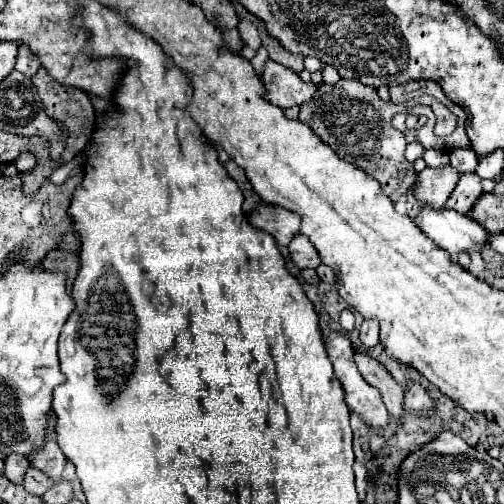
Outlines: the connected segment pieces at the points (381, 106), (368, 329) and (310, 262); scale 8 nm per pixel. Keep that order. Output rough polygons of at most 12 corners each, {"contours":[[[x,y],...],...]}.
{"contours":[[[359,80],[321,84],[301,106],[339,158],[397,202],[417,178],[381,100]],[[365,320],[359,340],[365,348],[379,344],[379,324]],[[303,234],[291,240],[289,252],[299,270],[321,264],[315,246]]]}

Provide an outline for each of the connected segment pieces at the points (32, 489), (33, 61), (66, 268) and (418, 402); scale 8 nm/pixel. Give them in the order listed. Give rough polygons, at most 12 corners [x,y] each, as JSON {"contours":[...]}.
{"contours":[[[29,468],[23,488],[43,496],[55,482],[37,468]],[[19,46],[17,70],[27,78],[41,68],[39,58],[27,48]],[[49,250],[43,270],[65,272],[67,288],[79,270],[79,256],[65,250]],[[409,382],[405,410],[429,410],[433,402],[421,384]]]}

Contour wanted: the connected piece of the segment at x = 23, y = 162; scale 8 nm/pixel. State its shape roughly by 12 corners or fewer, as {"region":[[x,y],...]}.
{"region":[[23,152],[13,163],[19,172],[32,170],[37,159]]}

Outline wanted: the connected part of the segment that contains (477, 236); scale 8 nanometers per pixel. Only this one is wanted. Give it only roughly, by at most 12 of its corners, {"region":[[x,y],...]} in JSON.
{"region":[[421,208],[415,224],[449,254],[481,252],[491,232],[455,210]]}

